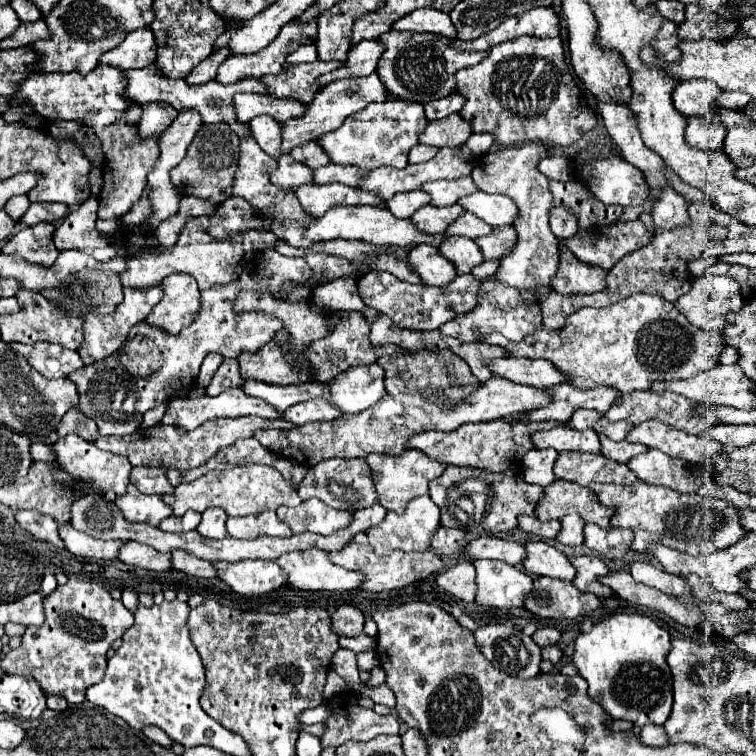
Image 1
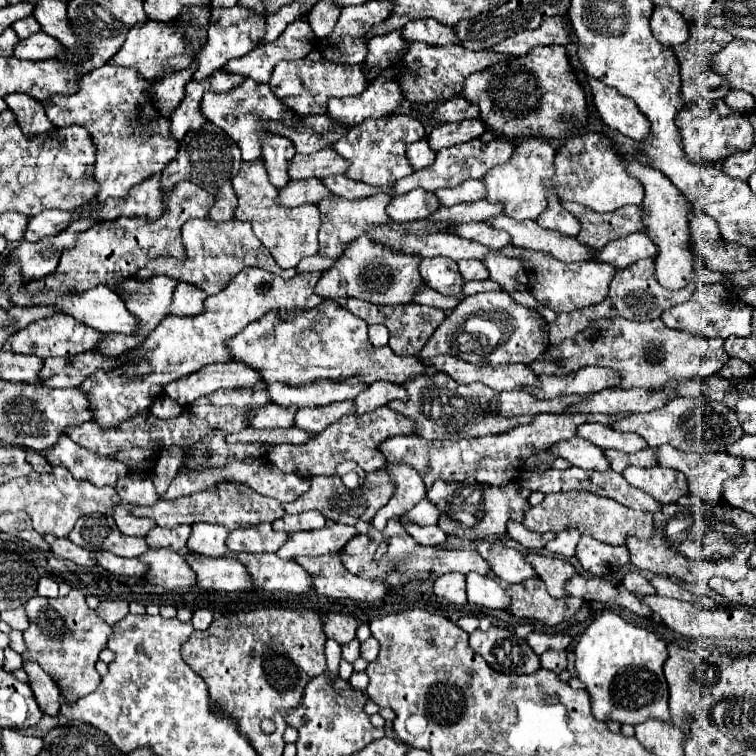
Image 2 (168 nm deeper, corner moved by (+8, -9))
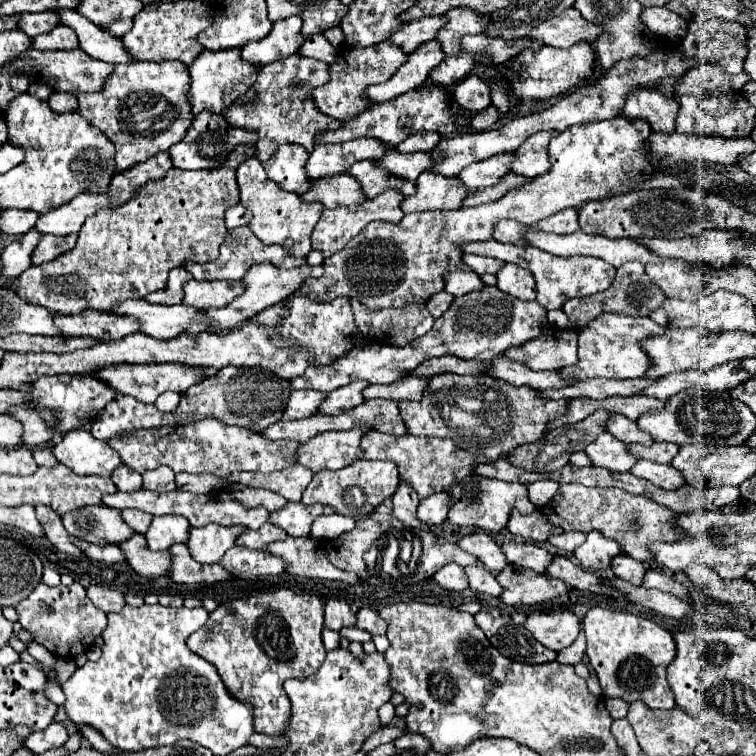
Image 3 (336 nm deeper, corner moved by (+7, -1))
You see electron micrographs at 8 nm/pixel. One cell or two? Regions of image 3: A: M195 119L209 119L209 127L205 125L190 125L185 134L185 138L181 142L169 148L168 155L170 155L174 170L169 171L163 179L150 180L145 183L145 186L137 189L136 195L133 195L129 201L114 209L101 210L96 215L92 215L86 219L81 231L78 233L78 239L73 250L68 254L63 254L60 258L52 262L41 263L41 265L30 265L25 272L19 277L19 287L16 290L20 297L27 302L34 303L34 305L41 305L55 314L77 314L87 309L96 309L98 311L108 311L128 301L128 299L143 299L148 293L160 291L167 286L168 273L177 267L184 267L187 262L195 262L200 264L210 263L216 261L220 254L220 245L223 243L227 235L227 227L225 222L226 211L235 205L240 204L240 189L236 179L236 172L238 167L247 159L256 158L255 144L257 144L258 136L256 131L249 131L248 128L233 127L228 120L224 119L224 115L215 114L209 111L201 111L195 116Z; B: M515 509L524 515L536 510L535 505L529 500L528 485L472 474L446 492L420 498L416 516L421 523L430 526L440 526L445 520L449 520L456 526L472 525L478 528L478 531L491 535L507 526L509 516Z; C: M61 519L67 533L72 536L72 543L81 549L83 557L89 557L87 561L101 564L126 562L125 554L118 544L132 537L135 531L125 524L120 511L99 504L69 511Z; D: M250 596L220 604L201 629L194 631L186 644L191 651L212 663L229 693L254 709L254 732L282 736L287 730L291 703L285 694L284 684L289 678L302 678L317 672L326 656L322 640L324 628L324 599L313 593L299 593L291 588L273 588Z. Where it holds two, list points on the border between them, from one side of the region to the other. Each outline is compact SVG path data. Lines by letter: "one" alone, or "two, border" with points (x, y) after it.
A: two, border (254, 146), (237, 145), (222, 163), (215, 168), (174, 168)
B: two, border (445, 492), (452, 498), (452, 504), (447, 511), (448, 519)
C: two, border (72, 538), (78, 537), (95, 544), (114, 543), (117, 545)
D: one

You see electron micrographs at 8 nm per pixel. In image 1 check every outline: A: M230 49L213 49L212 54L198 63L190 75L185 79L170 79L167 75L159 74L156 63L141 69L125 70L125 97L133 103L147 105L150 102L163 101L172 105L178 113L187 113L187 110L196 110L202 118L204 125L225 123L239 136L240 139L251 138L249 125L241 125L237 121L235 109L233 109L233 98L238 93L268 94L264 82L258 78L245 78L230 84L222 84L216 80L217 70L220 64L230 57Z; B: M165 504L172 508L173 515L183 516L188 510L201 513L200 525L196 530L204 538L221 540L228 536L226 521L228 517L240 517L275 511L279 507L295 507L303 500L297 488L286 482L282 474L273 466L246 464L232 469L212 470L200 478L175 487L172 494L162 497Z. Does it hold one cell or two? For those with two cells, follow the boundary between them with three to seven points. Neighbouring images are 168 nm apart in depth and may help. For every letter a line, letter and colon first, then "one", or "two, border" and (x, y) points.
A: two, border (185, 79), (189, 84), (202, 84), (215, 79)
B: two, border (201, 513), (208, 507), (216, 506), (220, 507), (228, 516)

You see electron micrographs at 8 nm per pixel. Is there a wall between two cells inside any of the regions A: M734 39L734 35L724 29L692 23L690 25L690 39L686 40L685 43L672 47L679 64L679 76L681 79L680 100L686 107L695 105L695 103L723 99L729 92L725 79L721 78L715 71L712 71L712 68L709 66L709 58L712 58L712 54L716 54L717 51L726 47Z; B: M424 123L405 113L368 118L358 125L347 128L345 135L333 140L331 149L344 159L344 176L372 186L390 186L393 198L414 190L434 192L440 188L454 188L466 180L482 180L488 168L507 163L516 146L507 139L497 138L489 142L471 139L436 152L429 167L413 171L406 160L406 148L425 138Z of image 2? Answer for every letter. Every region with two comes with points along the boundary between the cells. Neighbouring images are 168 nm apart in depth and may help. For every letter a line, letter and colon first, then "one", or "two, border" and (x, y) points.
A: one
B: two, border (413, 171), (395, 179), (390, 185)

